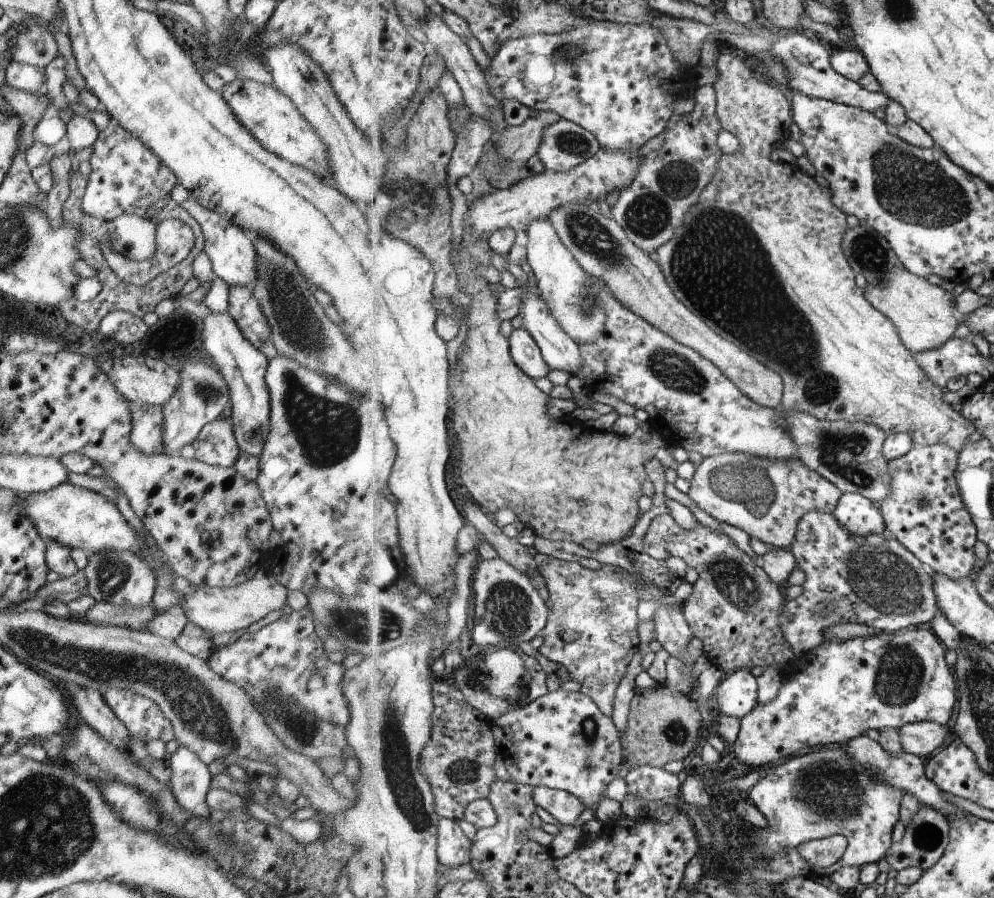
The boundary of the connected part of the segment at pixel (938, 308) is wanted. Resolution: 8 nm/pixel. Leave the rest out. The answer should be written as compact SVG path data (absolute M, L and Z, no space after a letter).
M861 224L850 228L844 238L844 251L853 270L867 280L869 302L896 324L913 354L941 348L954 338L961 321L955 309L956 294L947 292L941 285L931 284L927 277L912 273L880 232Z

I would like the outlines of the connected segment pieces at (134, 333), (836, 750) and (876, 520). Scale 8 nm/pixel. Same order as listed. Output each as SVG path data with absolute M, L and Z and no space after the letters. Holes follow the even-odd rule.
M111 311L98 324L97 337L113 338L119 347L140 340L147 327L140 318L125 311Z
M825 746L824 748L819 748L817 750L810 750L810 752L804 756L794 757L791 760L786 762L781 762L775 766L773 773L765 775L761 778L757 784L747 792L747 798L754 804L754 806L765 816L767 826L762 830L762 833L765 835L764 839L761 839L761 842L765 842L765 849L770 853L770 860L772 865L776 865L776 869L789 877L811 877L816 878L817 876L828 876L832 877L835 873L839 872L842 868L845 867L862 867L871 863L878 863L880 860L883 860L888 855L888 852L892 848L894 840L892 839L893 831L895 830L896 824L901 821L901 807L902 800L904 799L904 792L889 786L888 784L879 782L876 777L870 773L867 769L864 769L861 765L856 763L856 760L853 760L846 752L842 746ZM833 835L843 835L848 838L848 849L847 852L843 855L843 858L834 865L831 865L829 868L821 869L816 867L811 867L808 862L799 854L798 846L804 842L809 842L815 839L824 839Z
M845 493L834 515L839 524L854 535L881 535L888 528L879 505L862 494Z

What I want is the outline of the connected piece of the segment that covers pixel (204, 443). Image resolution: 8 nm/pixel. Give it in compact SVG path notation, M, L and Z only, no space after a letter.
M223 417L204 424L192 446L193 458L211 466L231 467L239 454L230 421Z

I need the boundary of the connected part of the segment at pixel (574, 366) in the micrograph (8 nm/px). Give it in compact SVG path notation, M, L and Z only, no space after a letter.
M539 289L537 291L538 296L533 292L528 292L528 295L526 296L523 308L520 312L520 316L523 320L522 326L525 327L535 337L535 340L539 343L539 346L542 350L542 355L544 356L545 362L549 365L550 369L564 370L572 376L578 375L585 364L585 359L582 355L580 346L576 342L576 340L573 340L572 336L569 336L568 333L564 331L564 328L561 328L559 321L553 316L553 313L549 310L548 304L540 296Z

